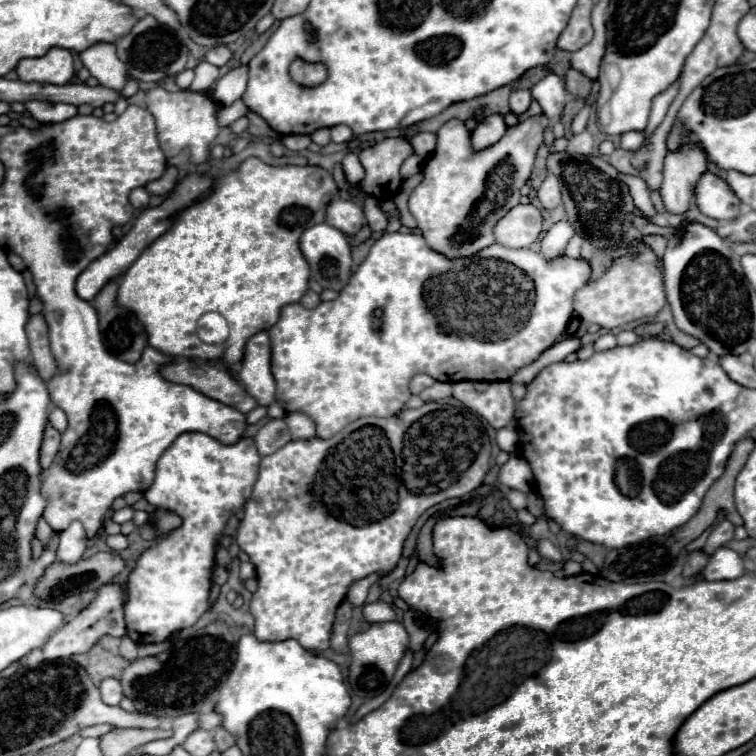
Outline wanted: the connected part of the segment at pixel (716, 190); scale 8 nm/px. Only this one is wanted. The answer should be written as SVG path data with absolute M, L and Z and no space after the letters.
M706 171L698 179L698 183L694 187L694 197L696 197L698 209L706 217L712 217L718 221L736 219L740 215L740 209L742 209L740 199L728 187L728 183L710 171Z

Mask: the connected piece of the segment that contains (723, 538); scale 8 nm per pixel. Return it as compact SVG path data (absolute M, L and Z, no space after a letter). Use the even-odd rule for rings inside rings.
M724 519L724 521L720 521L720 523L714 527L714 531L710 533L710 537L706 539L704 551L706 551L708 555L712 555L712 551L716 551L716 549L722 547L724 543L728 543L732 537L734 537L734 525L732 525L728 519Z

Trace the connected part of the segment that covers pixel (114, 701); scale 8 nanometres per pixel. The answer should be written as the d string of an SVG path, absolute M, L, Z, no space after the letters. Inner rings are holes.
M104 679L104 681L100 683L100 693L102 693L104 703L108 703L108 705L118 705L120 699L124 697L118 679Z

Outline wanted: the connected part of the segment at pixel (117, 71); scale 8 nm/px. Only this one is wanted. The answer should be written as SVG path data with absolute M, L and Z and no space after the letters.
M96 43L88 47L88 51L80 53L84 67L100 81L100 85L122 91L128 81L128 71L124 63L120 63L116 55L116 47L112 43Z

